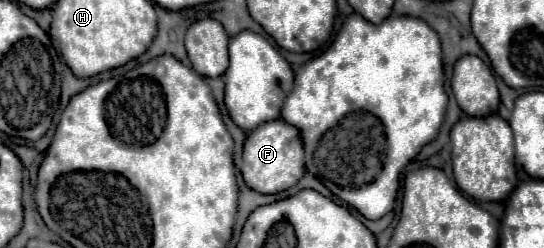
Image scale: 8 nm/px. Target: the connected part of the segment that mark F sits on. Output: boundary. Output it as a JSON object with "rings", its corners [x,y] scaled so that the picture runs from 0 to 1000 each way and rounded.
{"rings":[[[518,480],[474,504],[474,520],[467,520],[449,577],[445,641],[445,714],[452,746],[474,778],[526,770],[544,746],[559,706],[559,601],[551,536],[544,512],[529,504]]]}

